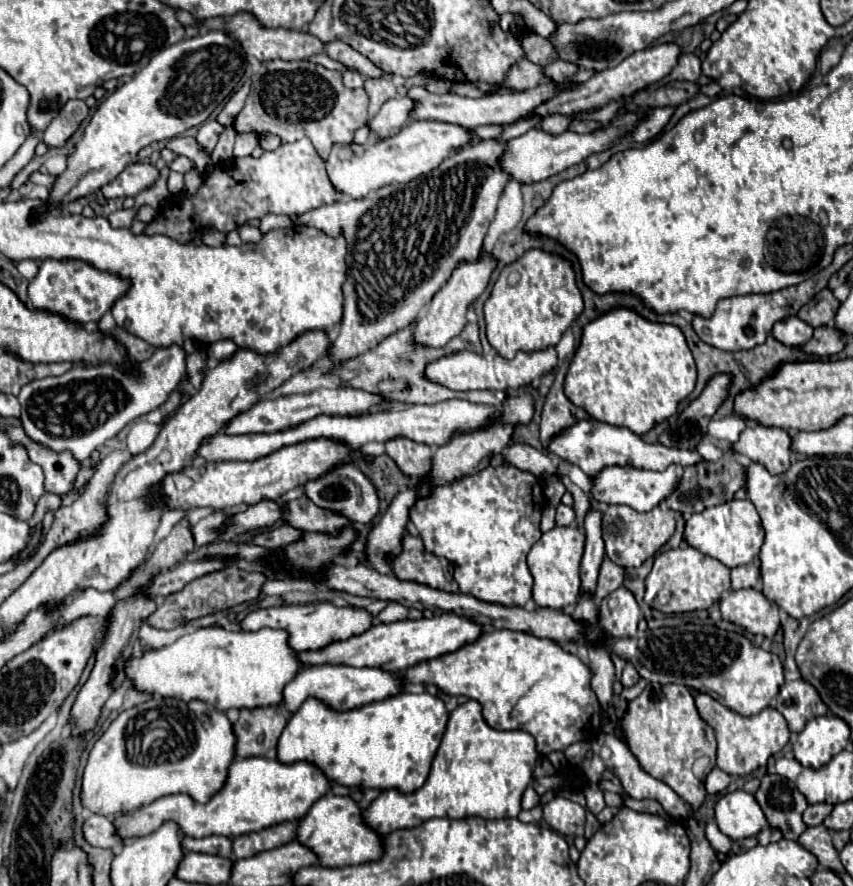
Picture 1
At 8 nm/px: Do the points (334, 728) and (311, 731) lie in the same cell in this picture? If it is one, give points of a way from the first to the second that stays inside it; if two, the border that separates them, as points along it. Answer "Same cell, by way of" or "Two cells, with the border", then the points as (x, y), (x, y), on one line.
Same cell, by way of (322, 736)

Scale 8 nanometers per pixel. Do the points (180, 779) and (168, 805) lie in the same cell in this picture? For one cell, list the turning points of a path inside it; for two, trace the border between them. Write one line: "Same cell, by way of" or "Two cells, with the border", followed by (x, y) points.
Two cells, with the border (115, 817), (135, 811), (141, 806), (151, 804), (157, 798), (170, 796), (171, 794), (188, 794), (197, 802), (207, 803), (223, 788), (232, 761)

